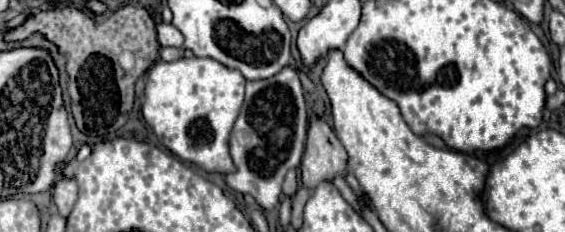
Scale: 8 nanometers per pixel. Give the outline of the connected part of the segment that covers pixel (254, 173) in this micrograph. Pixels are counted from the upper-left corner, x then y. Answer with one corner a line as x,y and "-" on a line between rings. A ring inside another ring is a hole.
285,67
277,75
263,81
249,81
245,103
235,121
231,133
231,157
237,171
225,175
231,189
249,193
263,207
263,211
273,211
281,197
281,185
289,169
299,167
305,149
307,131
307,103
299,75

